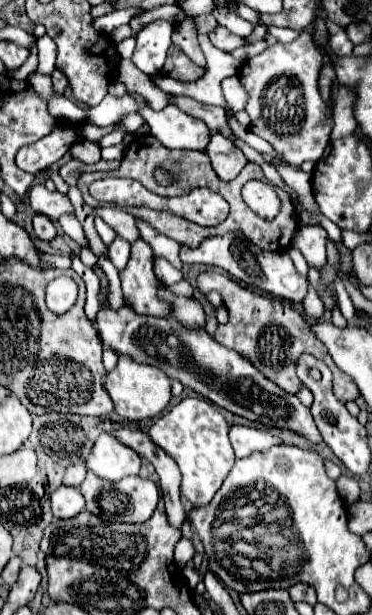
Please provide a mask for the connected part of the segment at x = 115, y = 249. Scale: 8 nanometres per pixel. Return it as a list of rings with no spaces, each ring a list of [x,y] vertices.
[[[116,237],[108,249],[110,249],[110,261],[114,263],[114,267],[118,271],[124,271],[126,263],[130,259],[130,243],[124,241],[122,237]]]

